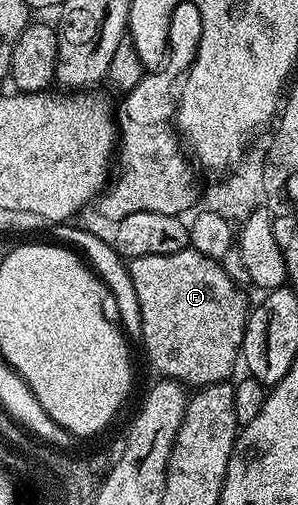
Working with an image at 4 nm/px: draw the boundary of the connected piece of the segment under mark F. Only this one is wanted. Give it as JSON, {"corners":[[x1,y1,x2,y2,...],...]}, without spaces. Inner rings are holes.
{"corners":[[186,249,182,252,174,252,166,256,138,256,131,259,127,263,130,274,130,279,134,282,134,289,138,294,138,303,141,308,141,332,143,334,142,344,144,350,148,353,148,358,152,361,152,366,157,370,157,375,163,376,165,379,178,382,188,388,199,388,202,386,209,386,215,382,223,382,231,379,233,376,232,369,238,366,238,359,242,354,242,347,244,345,244,333,246,332,246,324,248,323,248,316,250,313,250,301,243,294,241,287,237,285,234,279,223,271,221,263,210,256,202,256,202,252,194,249]]}

